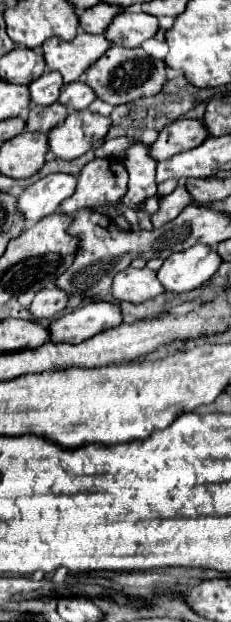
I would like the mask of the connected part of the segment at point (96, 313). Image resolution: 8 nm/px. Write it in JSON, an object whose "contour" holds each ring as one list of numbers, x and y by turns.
{"contour":[[91,302,83,308,77,308,49,324,49,342,67,342,79,344,105,332,109,328,119,326,123,320,119,306,109,302]]}

